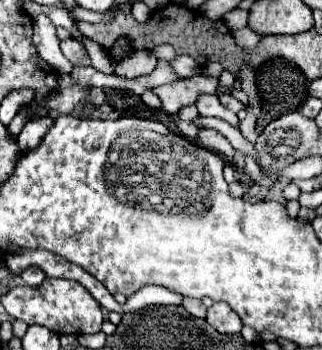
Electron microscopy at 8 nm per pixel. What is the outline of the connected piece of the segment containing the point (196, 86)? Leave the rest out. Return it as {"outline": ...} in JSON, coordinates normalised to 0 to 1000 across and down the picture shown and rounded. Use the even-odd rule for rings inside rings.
{"outline":[[[593,214],[575,226],[550,226],[537,237],[500,243],[488,254],[475,254],[481,271],[500,271],[494,283],[506,289],[506,311],[525,329],[550,329],[556,311],[581,306],[581,300],[606,300],[606,289],[643,266],[661,271],[674,249],[674,226],[637,220],[637,214]]]}

